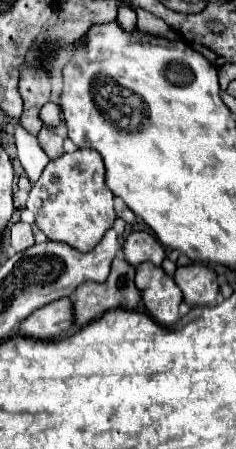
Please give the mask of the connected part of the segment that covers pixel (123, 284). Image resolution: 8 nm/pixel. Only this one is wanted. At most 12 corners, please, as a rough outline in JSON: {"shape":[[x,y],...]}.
{"shape":[[115,257],[105,283],[75,291],[75,327],[137,309],[135,267]]}

